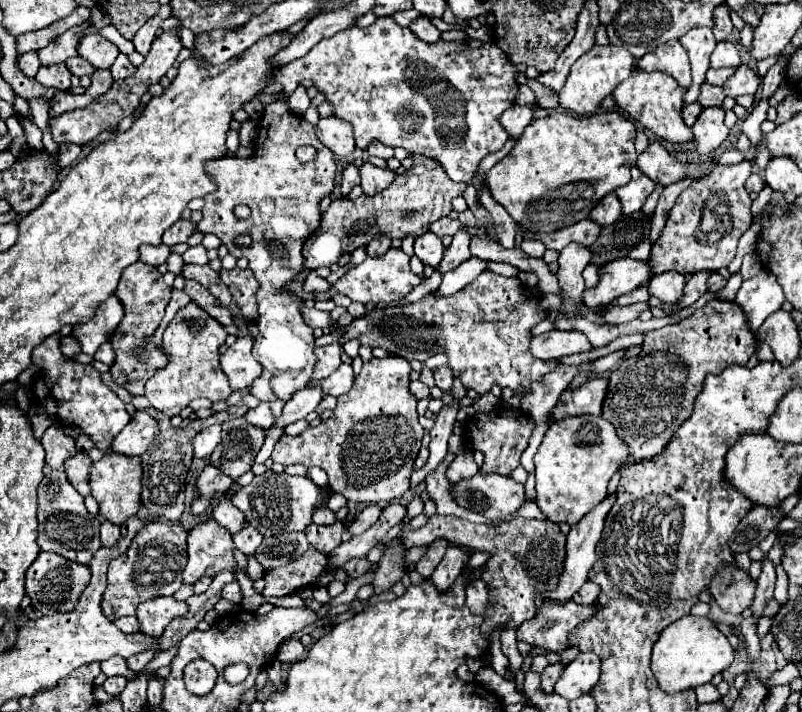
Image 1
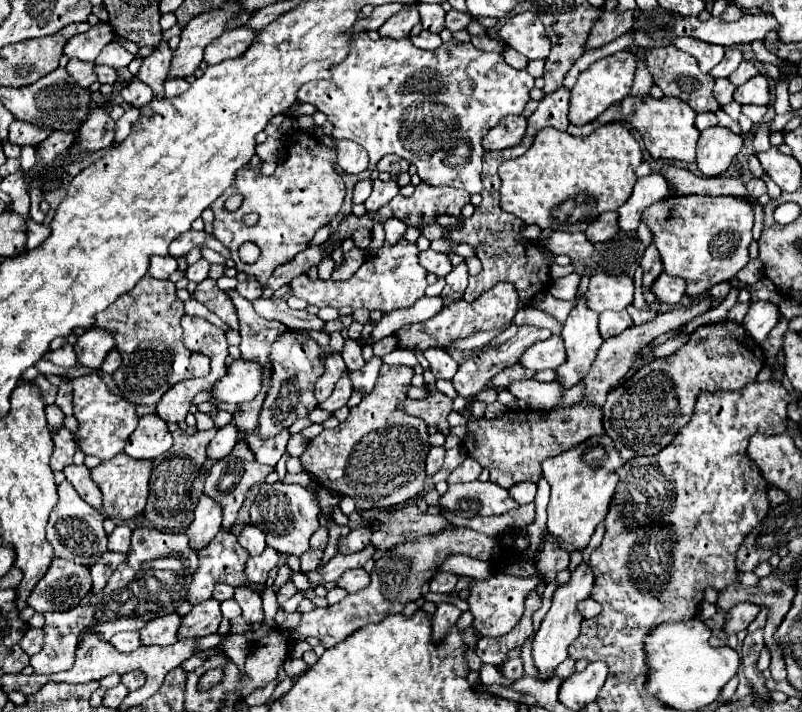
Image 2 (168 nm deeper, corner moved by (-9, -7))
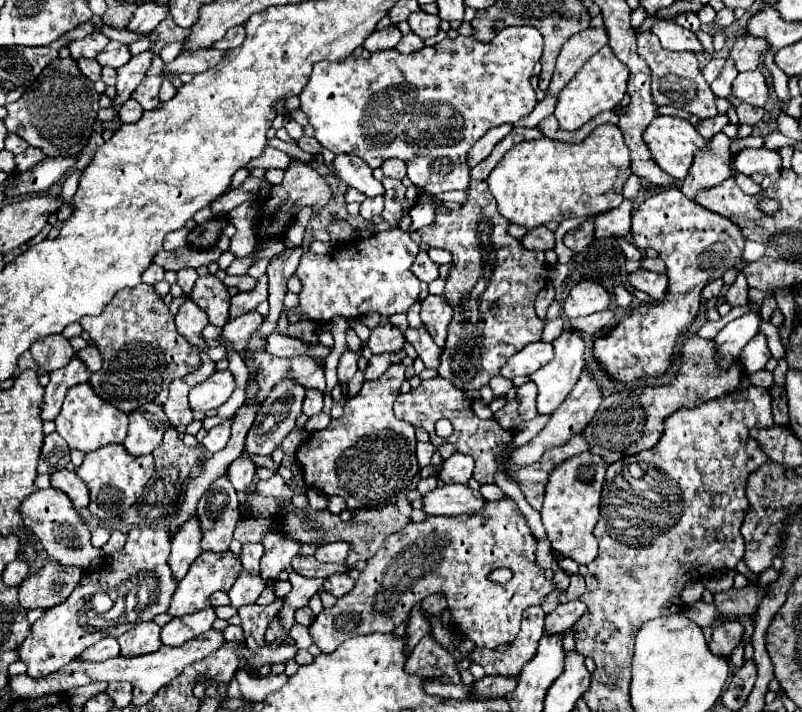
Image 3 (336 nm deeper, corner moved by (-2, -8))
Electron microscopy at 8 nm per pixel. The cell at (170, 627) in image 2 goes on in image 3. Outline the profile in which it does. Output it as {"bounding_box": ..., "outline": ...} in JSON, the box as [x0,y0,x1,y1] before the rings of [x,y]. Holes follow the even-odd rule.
{"bounding_box":[117,623,161,657],"outline":[[[139,623],[135,629],[121,635],[117,641],[121,645],[121,655],[125,657],[137,657],[145,653],[153,653],[161,647],[159,639],[161,627],[157,623]]]}

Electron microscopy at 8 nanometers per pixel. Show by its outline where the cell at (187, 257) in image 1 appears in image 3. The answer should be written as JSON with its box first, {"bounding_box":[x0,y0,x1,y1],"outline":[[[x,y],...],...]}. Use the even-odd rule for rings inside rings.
{"bounding_box":[177,267,197,293],"outline":[[[187,267],[187,269],[179,269],[177,271],[177,283],[183,289],[183,293],[191,293],[195,281],[197,281],[197,271],[195,269]]]}

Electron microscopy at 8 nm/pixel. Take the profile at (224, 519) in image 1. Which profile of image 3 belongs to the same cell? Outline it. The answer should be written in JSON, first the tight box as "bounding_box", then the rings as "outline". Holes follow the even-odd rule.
{"bounding_box":[241,543,263,573],"outline":[[[245,543],[243,549],[241,549],[241,561],[243,561],[243,567],[249,571],[249,573],[259,573],[259,559],[263,555],[263,545],[261,543]]]}

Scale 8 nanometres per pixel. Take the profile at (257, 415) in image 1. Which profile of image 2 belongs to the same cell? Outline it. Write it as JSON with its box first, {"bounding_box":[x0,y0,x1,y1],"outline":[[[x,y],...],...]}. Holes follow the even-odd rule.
{"bounding_box":[246,430,288,466],"outline":[[[282,430],[276,438],[268,438],[268,440],[262,440],[258,436],[258,432],[252,432],[248,438],[246,438],[246,444],[250,444],[250,450],[254,452],[254,458],[258,458],[260,464],[266,464],[266,466],[276,466],[276,462],[282,458],[282,454],[286,452],[286,444],[288,444],[288,430]]]}

